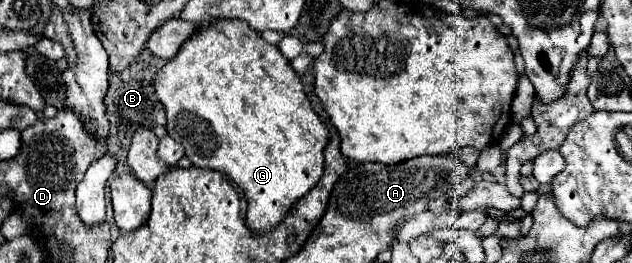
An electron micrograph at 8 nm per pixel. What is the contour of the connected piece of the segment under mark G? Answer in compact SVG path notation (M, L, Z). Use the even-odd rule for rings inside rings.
M217 21L209 27L201 27L201 31L195 33L189 41L185 41L181 51L173 59L169 59L169 63L157 73L155 91L157 91L159 101L167 109L167 133L173 139L177 139L177 143L181 143L185 147L185 155L189 157L189 161L199 169L215 169L215 171L225 173L229 179L233 179L243 189L245 199L247 199L245 221L247 221L247 227L251 227L251 231L255 231L257 235L265 235L265 231L279 225L279 221L283 221L291 213L291 207L319 183L319 179L323 175L323 163L325 163L323 151L329 143L329 127L313 111L309 95L305 93L297 73L289 67L289 61L281 55L281 51L275 45L269 45L267 41L263 41L259 33L255 35L255 31L247 23L243 23L243 21Z

